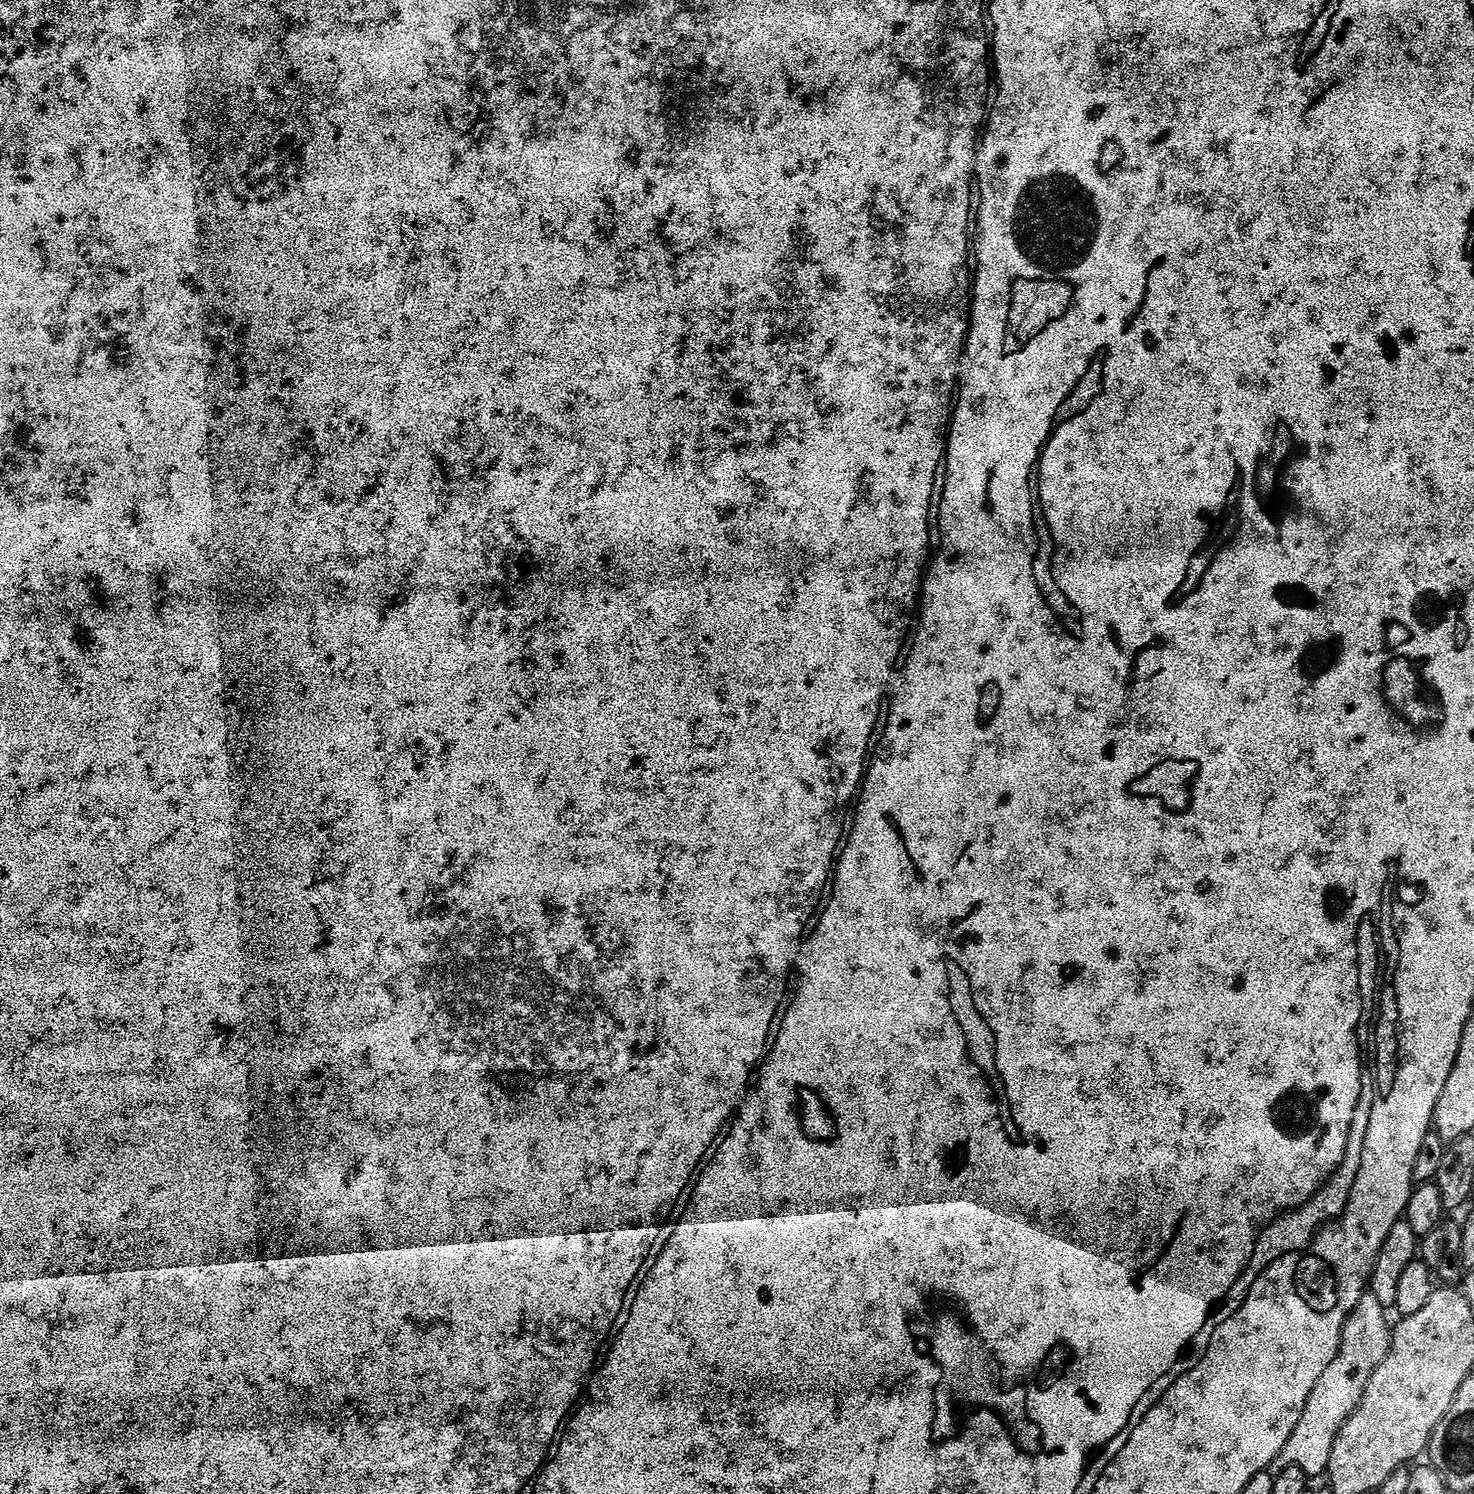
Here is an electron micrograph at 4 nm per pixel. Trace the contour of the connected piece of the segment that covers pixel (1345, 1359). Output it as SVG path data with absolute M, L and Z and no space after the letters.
M1371 1290L1365 1291L1364 1297L1360 1299L1358 1306L1354 1306L1354 1310L1348 1316L1348 1321L1344 1323L1340 1349L1334 1362L1330 1362L1330 1366L1326 1366L1326 1374L1322 1374L1322 1378L1318 1378L1318 1386L1314 1386L1314 1390L1306 1402L1306 1410L1302 1410L1302 1418L1298 1418L1298 1426L1294 1426L1294 1434L1290 1434L1290 1442L1286 1442L1282 1454L1278 1454L1278 1458L1272 1463L1271 1471L1273 1473L1287 1468L1301 1468L1309 1478L1323 1477L1327 1473L1330 1450L1334 1450L1334 1438L1338 1438L1342 1426L1362 1402L1362 1394L1366 1390L1374 1370L1378 1370L1378 1366L1386 1358L1388 1347L1392 1344L1392 1328L1390 1323L1388 1324L1388 1316L1390 1316L1389 1309L1384 1308L1382 1302L1378 1302L1378 1298L1374 1298Z

